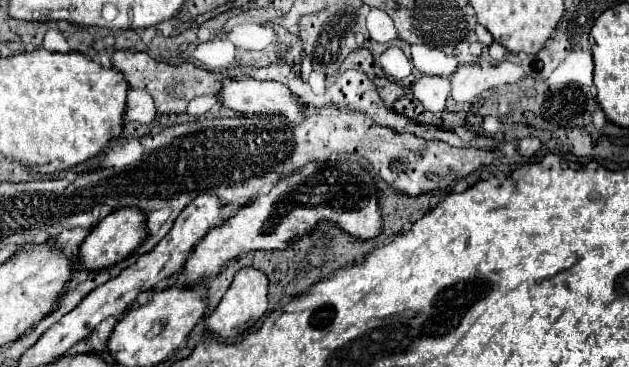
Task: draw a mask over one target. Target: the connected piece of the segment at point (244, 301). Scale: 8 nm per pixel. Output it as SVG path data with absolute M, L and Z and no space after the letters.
M253 266L241 268L237 272L237 276L233 278L229 290L221 298L219 306L213 310L211 316L207 316L207 330L221 338L233 338L239 334L239 326L249 328L253 322L257 322L267 310L267 282L269 280L261 270L257 270Z

